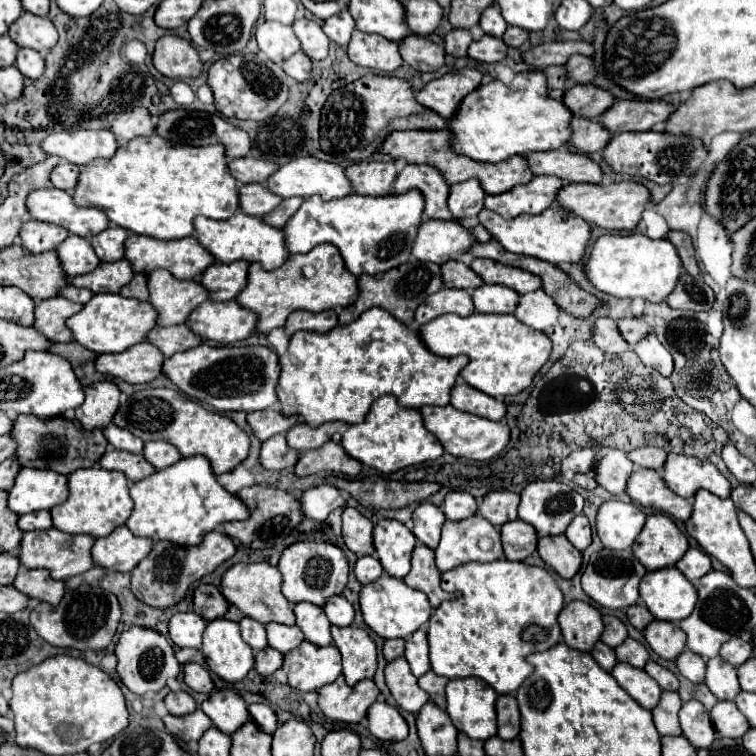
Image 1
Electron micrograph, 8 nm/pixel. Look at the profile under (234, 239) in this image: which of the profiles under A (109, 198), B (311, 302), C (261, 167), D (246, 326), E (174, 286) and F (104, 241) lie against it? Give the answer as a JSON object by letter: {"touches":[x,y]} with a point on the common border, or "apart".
{"A":{"touches":[212,218]},"B":{"touches":[272,269]},"C":"apart","D":"apart","E":"apart","F":"apart"}

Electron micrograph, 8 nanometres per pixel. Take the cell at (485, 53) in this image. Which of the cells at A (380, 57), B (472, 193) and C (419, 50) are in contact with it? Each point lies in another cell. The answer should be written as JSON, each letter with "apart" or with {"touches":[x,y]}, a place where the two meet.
{"A":"apart","B":"apart","C":"apart"}

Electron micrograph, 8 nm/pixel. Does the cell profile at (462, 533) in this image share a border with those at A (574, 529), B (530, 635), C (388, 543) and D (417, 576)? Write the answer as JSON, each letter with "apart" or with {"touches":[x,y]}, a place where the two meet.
{"A":"apart","B":{"touches":[473,560]},"C":"apart","D":{"touches":[435,562]}}

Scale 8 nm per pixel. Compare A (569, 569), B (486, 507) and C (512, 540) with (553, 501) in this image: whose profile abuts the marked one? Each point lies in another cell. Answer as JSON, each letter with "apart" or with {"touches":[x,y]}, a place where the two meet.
{"A":{"touches":[551,535]},"B":{"touches":[518,505]},"C":{"touches":[530,524]}}

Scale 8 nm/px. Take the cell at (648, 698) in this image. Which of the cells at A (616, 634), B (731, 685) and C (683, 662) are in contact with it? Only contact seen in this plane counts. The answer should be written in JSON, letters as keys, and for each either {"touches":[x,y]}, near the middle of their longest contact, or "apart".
{"A":"apart","B":"apart","C":"apart"}

